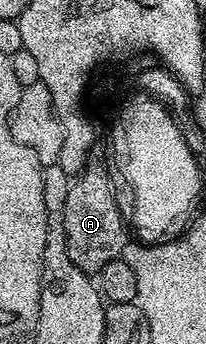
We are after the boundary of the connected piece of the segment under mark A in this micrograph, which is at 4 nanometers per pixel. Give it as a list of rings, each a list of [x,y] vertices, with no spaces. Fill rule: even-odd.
[[[89,163],[69,184],[72,185],[64,196],[64,204],[62,203],[68,253],[74,266],[89,274],[99,274],[106,262],[121,259],[124,255],[124,246],[130,240],[130,232],[128,236],[124,229],[126,216],[125,213],[124,216],[120,213],[120,204],[116,201],[112,180],[102,165]]]

